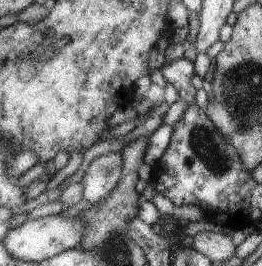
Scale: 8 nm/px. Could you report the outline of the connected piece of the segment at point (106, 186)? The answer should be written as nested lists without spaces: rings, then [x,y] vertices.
[[[107,152],[95,157],[82,178],[85,184],[85,199],[96,206],[108,202],[112,191],[121,183],[125,167],[121,152]]]

